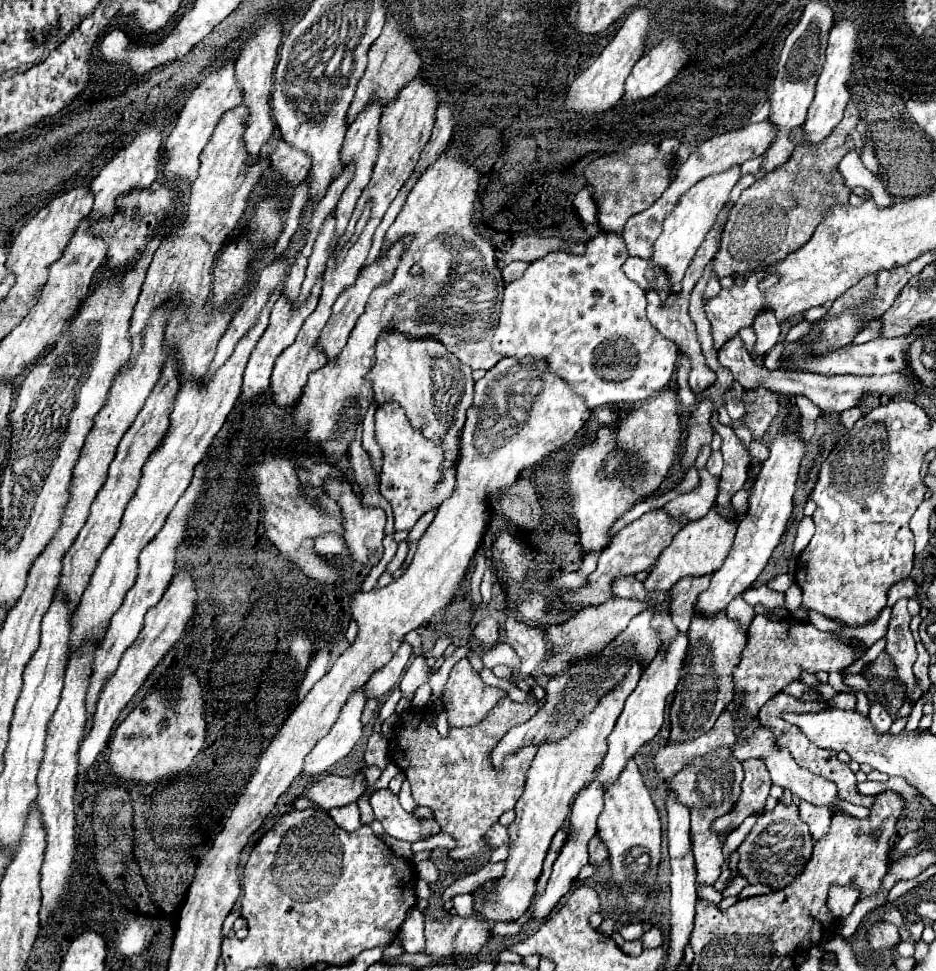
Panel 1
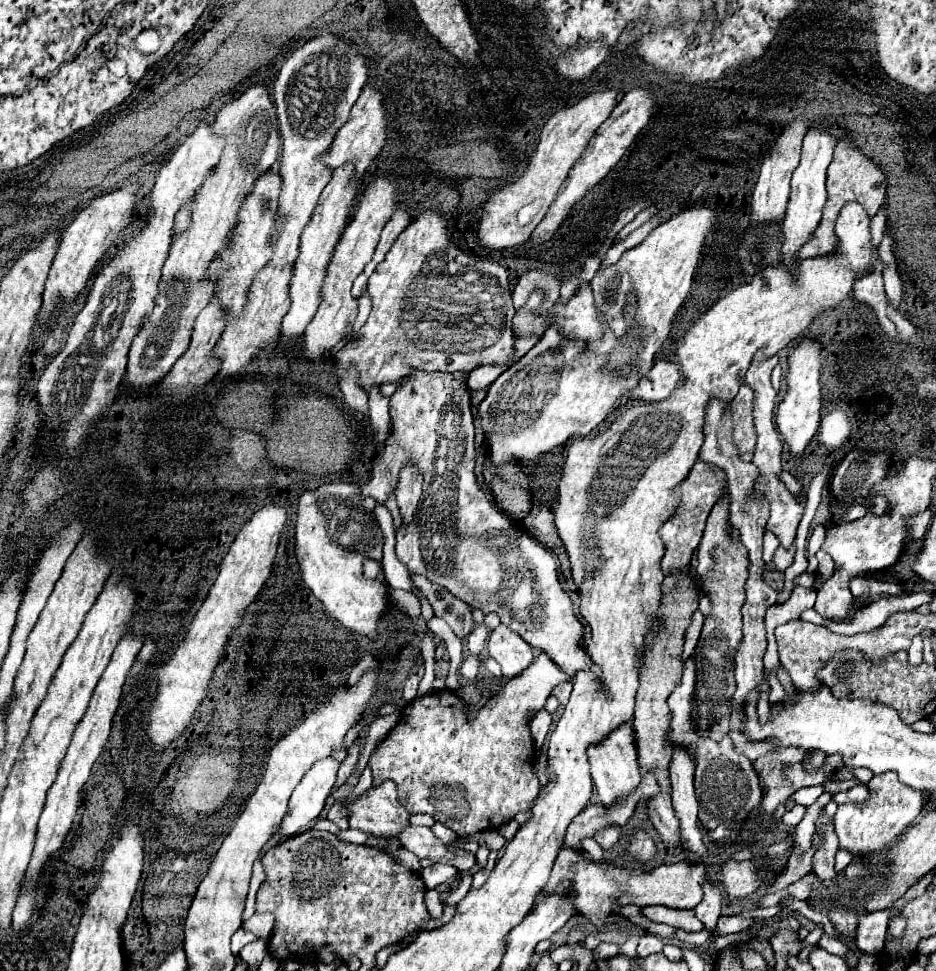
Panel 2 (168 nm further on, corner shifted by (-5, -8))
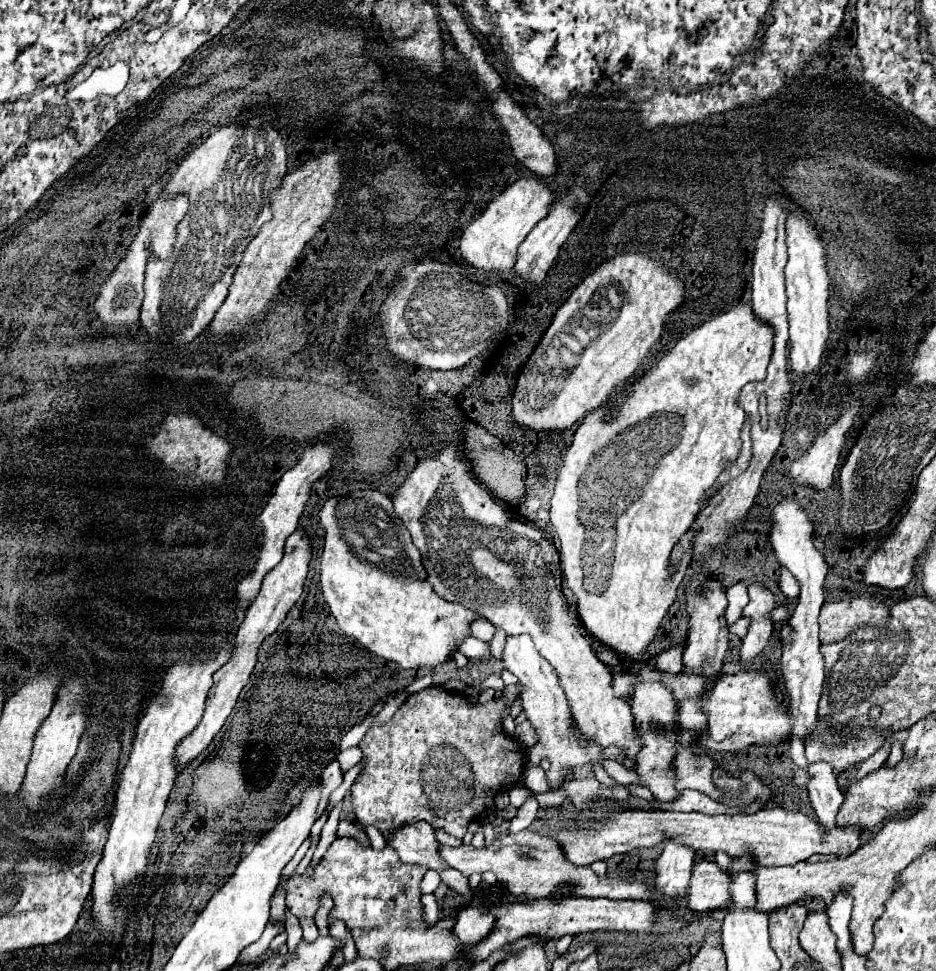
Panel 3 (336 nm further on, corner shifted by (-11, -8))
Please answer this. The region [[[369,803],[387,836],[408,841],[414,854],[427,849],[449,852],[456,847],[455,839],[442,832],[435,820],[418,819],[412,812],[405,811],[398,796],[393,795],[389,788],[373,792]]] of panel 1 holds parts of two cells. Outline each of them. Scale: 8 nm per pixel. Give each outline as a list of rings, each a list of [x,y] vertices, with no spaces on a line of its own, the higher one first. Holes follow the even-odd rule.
[[[389,788],[376,791],[369,796],[376,819],[382,823],[387,836],[416,843],[437,835],[441,827],[435,820],[418,819],[412,812],[405,811]]]
[[[438,832],[437,835],[434,835],[432,837],[428,837],[428,839],[424,839],[422,841],[416,841],[416,843],[412,843],[411,851],[415,853],[419,853],[424,850],[435,850],[435,849],[441,849],[445,851],[451,851],[456,846],[456,841],[453,837],[451,837],[450,834],[447,834],[446,832]]]

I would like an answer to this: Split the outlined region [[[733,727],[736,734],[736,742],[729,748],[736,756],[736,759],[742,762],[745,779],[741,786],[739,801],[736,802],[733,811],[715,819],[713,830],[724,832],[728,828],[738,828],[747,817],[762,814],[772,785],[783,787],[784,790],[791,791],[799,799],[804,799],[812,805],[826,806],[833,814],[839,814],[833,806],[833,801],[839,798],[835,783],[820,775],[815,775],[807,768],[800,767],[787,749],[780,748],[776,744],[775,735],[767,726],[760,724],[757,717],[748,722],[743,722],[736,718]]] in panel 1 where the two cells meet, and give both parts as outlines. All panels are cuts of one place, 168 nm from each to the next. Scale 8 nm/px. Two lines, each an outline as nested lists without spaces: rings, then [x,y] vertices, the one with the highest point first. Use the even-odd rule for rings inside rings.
[[[757,717],[748,722],[743,722],[736,718],[733,727],[736,734],[736,742],[729,748],[736,756],[736,759],[739,759],[740,762],[751,758],[760,759],[766,765],[773,785],[778,785],[783,787],[784,790],[791,791],[794,796],[804,799],[812,805],[826,806],[833,814],[839,814],[833,806],[833,801],[839,798],[835,783],[820,775],[815,775],[807,768],[800,767],[787,749],[780,748],[776,744],[775,735],[767,726],[760,724]]]
[[[758,758],[747,759],[742,762],[745,779],[741,786],[741,794],[733,811],[715,819],[713,830],[724,832],[728,828],[738,828],[739,825],[751,817],[762,814],[768,799],[772,779],[766,765]]]

